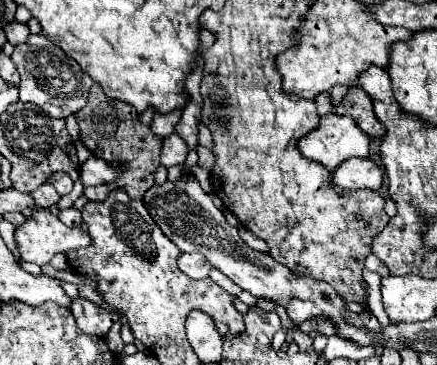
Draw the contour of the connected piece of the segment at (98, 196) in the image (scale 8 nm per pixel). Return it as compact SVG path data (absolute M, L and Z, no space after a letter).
M97 83L91 87L91 99L87 105L77 113L77 121L81 125L81 141L83 145L95 155L101 157L117 167L123 167L129 177L119 177L115 183L103 185L103 187L87 187L85 197L91 201L103 201L109 191L121 187L125 189L133 199L143 199L145 191L155 183L153 173L161 165L159 155L161 155L161 139L155 137L149 129L154 110L149 107L140 114L127 103L121 103L119 99L109 99Z

